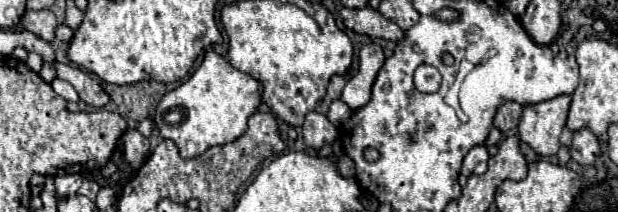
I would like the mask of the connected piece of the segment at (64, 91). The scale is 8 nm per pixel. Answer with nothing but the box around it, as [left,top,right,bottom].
[50,79,80,101]

